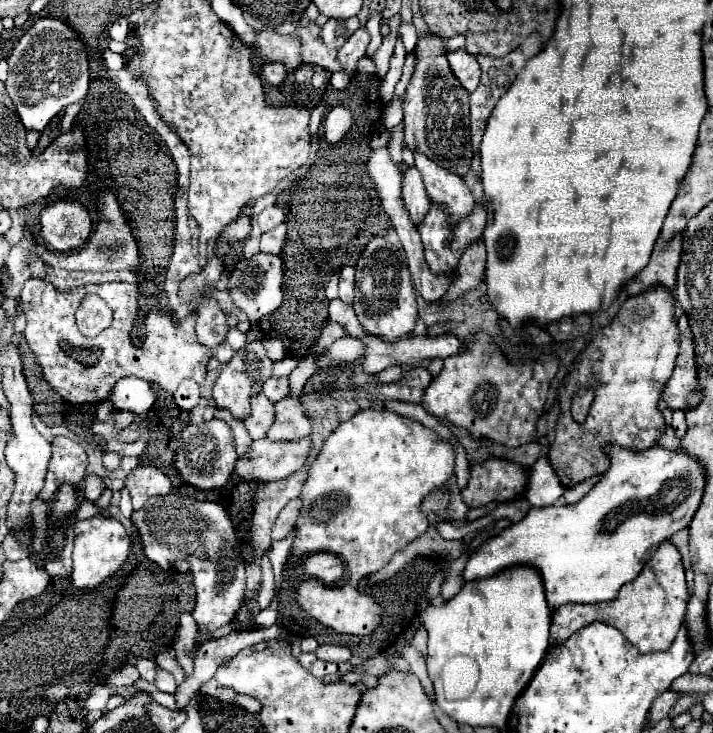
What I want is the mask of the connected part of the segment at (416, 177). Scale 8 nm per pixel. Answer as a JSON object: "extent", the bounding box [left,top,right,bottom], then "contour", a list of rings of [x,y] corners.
{"extent":[402,166,430,226],"contour":[[[412,166],[404,172],[402,198],[404,198],[406,210],[408,210],[414,226],[420,226],[426,212],[430,210],[430,200],[428,200],[428,194],[424,190],[424,182],[422,182],[420,172],[416,170],[416,166]]]}

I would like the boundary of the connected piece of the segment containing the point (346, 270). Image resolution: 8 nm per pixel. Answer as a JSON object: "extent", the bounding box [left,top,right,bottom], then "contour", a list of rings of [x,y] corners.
{"extent":[340,266,354,304],"contour":[[[344,266],[340,270],[340,300],[352,304],[354,300],[354,268]]]}

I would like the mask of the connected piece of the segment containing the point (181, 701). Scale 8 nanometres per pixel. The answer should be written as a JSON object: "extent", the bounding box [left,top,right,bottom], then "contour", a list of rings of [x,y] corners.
{"extent":[174,626,288,710],"contour":[[[272,626],[268,630],[232,632],[218,640],[204,642],[194,658],[194,674],[188,676],[184,684],[178,686],[178,696],[174,696],[176,710],[184,710],[188,706],[192,696],[198,692],[200,684],[212,680],[212,676],[222,666],[222,662],[234,658],[246,646],[252,646],[256,642],[266,642],[266,640],[288,640],[288,634],[280,626]]]}

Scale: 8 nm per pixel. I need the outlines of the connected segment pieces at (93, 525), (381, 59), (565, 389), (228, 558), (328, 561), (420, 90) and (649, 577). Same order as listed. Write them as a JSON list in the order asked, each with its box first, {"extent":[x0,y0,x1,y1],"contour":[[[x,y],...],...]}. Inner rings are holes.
[{"extent":[72,514,130,588],"contour":[[[96,514],[88,520],[80,520],[74,526],[74,568],[72,568],[72,584],[78,588],[96,588],[110,574],[114,574],[130,554],[130,536],[124,526],[112,518]]]},{"extent":[368,14,402,78],"contour":[[[396,14],[396,16],[390,20],[390,36],[386,36],[386,38],[382,40],[380,48],[378,48],[374,54],[368,56],[368,58],[374,60],[374,64],[376,64],[376,74],[378,74],[380,78],[384,78],[386,72],[388,72],[388,62],[390,62],[390,56],[392,56],[392,52],[394,52],[396,30],[398,30],[398,24],[400,24],[400,22],[402,22],[402,18],[400,18],[400,14]]]},{"extent":[548,286,680,488],"contour":[[[654,286],[638,296],[628,298],[628,302],[618,310],[604,328],[598,330],[588,346],[588,356],[580,366],[580,358],[574,370],[564,378],[560,386],[560,408],[564,414],[562,424],[556,426],[556,440],[550,446],[548,460],[558,474],[564,488],[572,488],[578,482],[604,474],[610,466],[608,456],[602,452],[604,444],[620,444],[634,450],[644,450],[646,440],[652,438],[652,446],[658,442],[660,434],[666,430],[666,422],[658,410],[662,398],[664,382],[672,376],[674,360],[680,348],[680,332],[674,318],[674,292],[664,286]],[[582,386],[596,388],[596,400],[590,408],[588,420],[576,424],[570,416],[570,398]]]},{"extent":[132,492,246,632],"contour":[[[172,492],[168,496],[152,496],[142,510],[132,514],[132,522],[140,532],[144,552],[150,562],[170,570],[174,560],[180,556],[196,558],[198,576],[210,578],[210,592],[200,592],[198,598],[198,630],[214,632],[236,616],[236,610],[240,610],[244,602],[246,576],[240,542],[224,506]]]},{"extent":[300,552,344,584],"contour":[[[330,552],[310,554],[310,556],[302,558],[300,564],[302,564],[306,576],[314,576],[314,578],[328,582],[328,584],[336,584],[344,576],[344,566],[342,566],[340,558]]]},{"extent":[404,34,472,176],"contour":[[[426,34],[418,40],[416,50],[414,76],[406,88],[404,100],[404,144],[412,152],[426,154],[440,168],[466,176],[472,162],[468,92],[460,86],[450,70],[442,38]]]},{"extent":[550,540,690,652],"contour":[[[666,540],[658,546],[656,554],[648,560],[638,578],[624,584],[614,600],[600,604],[568,604],[560,606],[560,610],[554,610],[550,626],[550,646],[568,640],[576,630],[600,620],[618,628],[624,638],[634,644],[640,652],[668,650],[670,642],[676,638],[680,626],[684,624],[688,598],[690,594],[686,588],[682,556],[678,548]]]}]

